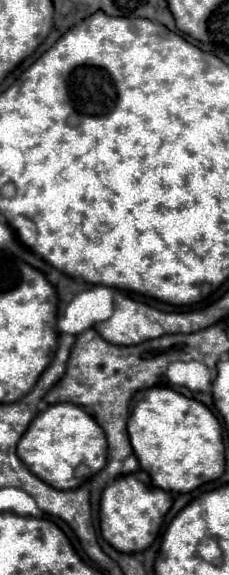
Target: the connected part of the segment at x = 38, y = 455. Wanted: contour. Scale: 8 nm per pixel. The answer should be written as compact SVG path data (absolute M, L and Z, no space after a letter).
M56 403L32 419L28 431L18 443L18 457L24 461L28 471L50 487L74 489L82 483L82 477L76 475L80 465L86 465L92 473L98 473L106 465L104 431L82 407L74 403Z

